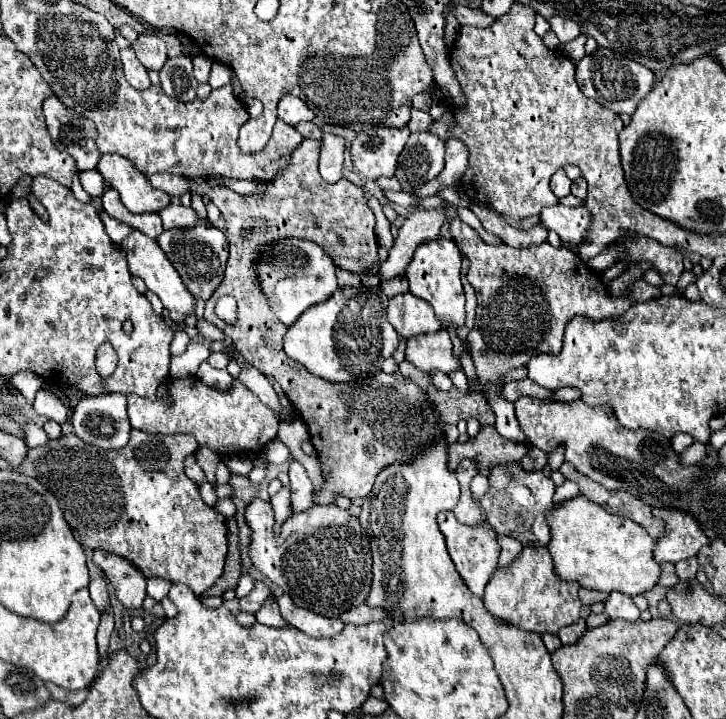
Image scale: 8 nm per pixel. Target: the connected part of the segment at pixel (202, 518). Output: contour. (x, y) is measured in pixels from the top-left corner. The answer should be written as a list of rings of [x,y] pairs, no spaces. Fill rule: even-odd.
[[[131,430],[129,444],[119,450],[89,446],[75,434],[67,434],[49,440],[43,448],[31,448],[19,472],[39,480],[57,496],[67,524],[79,534],[83,546],[93,550],[107,548],[109,552],[117,552],[117,556],[129,560],[147,578],[159,576],[169,582],[183,582],[195,594],[203,594],[223,574],[227,556],[227,524],[215,508],[201,500],[197,484],[193,484],[183,472],[183,460],[195,450],[195,438],[185,434],[157,436]]]

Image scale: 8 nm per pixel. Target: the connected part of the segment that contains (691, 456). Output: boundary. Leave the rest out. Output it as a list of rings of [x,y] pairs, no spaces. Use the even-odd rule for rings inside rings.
[[[693,442],[681,456],[681,464],[693,464],[699,462],[701,458],[705,458],[705,446],[701,442]]]

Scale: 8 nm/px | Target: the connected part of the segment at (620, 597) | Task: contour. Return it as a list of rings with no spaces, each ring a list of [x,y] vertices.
[[[611,592],[605,602],[605,616],[611,620],[633,622],[639,618],[639,608],[633,604],[631,596],[625,596],[623,592]]]

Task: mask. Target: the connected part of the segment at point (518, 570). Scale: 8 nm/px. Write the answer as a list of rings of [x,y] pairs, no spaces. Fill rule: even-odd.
[[[523,548],[519,558],[507,570],[497,570],[485,588],[485,608],[503,622],[531,630],[537,634],[557,634],[563,626],[579,620],[581,602],[577,596],[579,584],[561,580],[555,574],[549,548]]]

